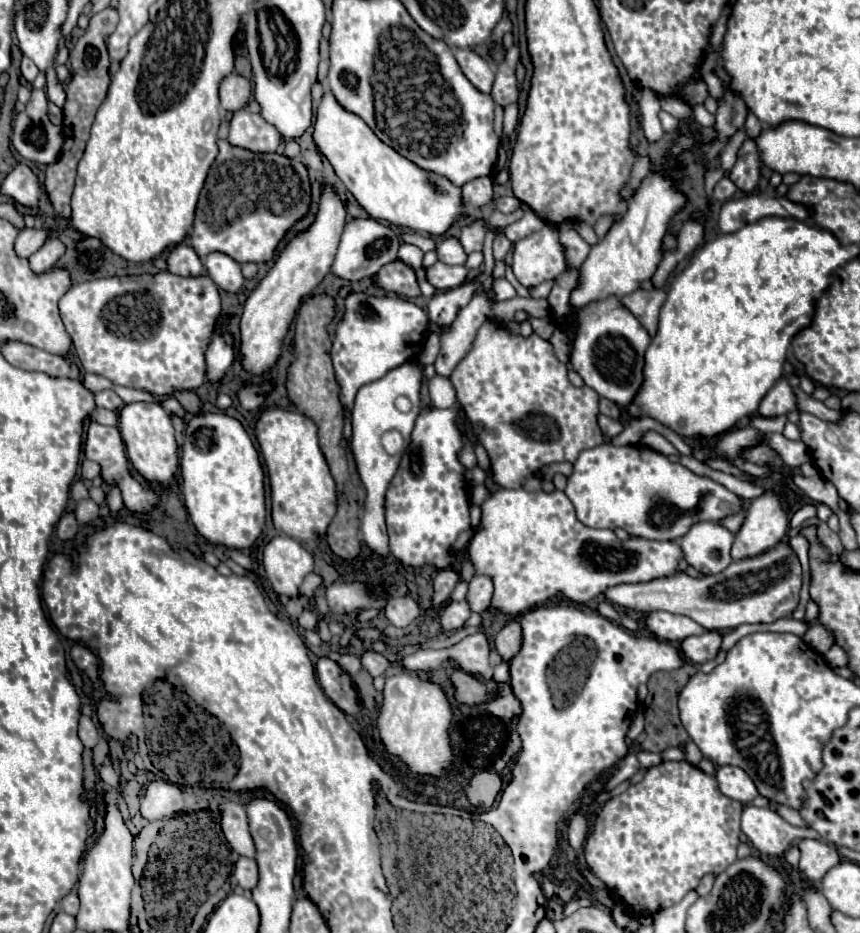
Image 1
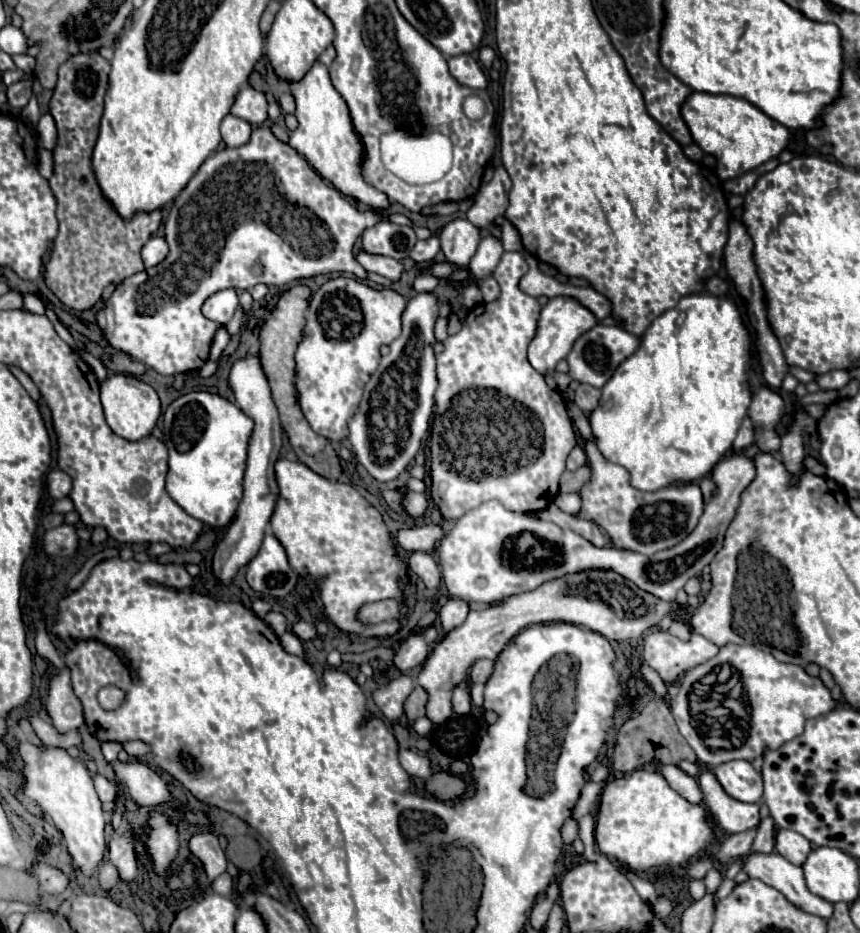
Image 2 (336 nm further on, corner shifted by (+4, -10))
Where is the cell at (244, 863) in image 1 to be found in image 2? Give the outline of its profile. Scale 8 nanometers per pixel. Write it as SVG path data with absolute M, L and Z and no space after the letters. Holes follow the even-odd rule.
M199 833L191 837L189 849L193 855L197 855L203 861L205 873L211 881L215 881L219 875L227 871L227 857L219 845L217 835L213 833Z

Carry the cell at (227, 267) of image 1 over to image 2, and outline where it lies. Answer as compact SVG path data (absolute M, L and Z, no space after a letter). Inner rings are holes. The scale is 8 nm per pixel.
M223 289L219 293L213 293L203 303L203 315L217 321L217 323L221 323L221 325L227 325L229 319L233 317L237 305L239 305L237 291L235 289Z

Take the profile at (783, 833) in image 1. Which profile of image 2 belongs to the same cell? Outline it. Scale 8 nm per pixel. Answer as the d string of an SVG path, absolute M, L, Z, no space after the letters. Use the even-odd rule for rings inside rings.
M703 771L699 775L699 787L703 793L705 807L713 813L715 821L729 833L745 833L751 829L757 829L761 823L759 817L759 805L741 803L725 795L723 787L719 785L717 777L711 771Z

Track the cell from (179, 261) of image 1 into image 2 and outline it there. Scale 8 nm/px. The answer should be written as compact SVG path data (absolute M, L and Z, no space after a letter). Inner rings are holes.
M151 237L151 239L145 243L145 247L143 247L143 251L141 251L141 257L143 257L145 267L149 269L149 267L159 265L159 263L167 257L167 253L169 253L167 241L161 239L161 237Z

